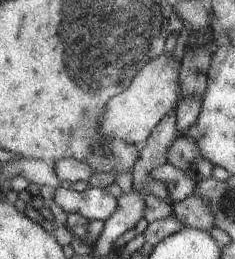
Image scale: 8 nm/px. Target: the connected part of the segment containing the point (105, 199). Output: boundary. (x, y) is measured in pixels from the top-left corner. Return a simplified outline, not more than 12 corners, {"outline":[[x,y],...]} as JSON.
{"outline":[[99,187],[54,188],[63,212],[102,220],[117,208],[116,198]]}

